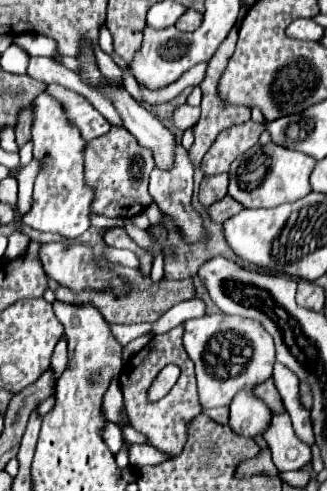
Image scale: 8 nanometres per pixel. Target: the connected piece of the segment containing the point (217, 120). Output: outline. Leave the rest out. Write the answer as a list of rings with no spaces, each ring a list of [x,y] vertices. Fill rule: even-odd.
[[[233,27],[227,36],[227,39],[221,43],[219,49],[215,52],[215,55],[211,58],[211,61],[207,65],[207,73],[203,77],[203,81],[199,83],[201,91],[203,91],[203,101],[201,101],[201,117],[197,121],[197,127],[195,127],[195,143],[193,147],[189,149],[189,159],[191,163],[197,167],[197,163],[201,163],[203,155],[209,151],[209,147],[213,145],[213,141],[217,139],[217,135],[233,125],[243,125],[245,121],[251,119],[251,109],[247,109],[246,106],[233,106],[223,103],[220,100],[218,94],[218,84],[222,73],[227,67],[229,57],[233,55],[238,40],[238,27]]]

